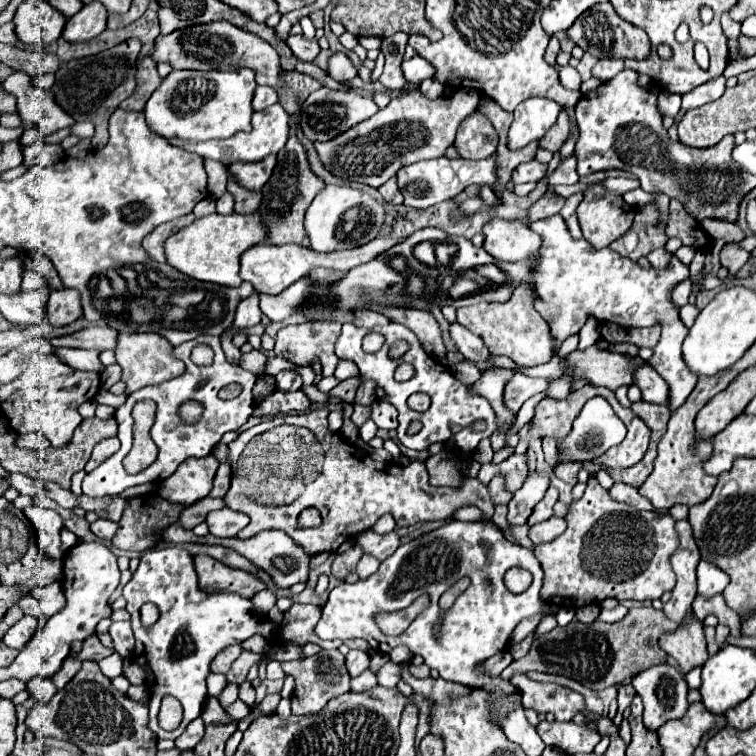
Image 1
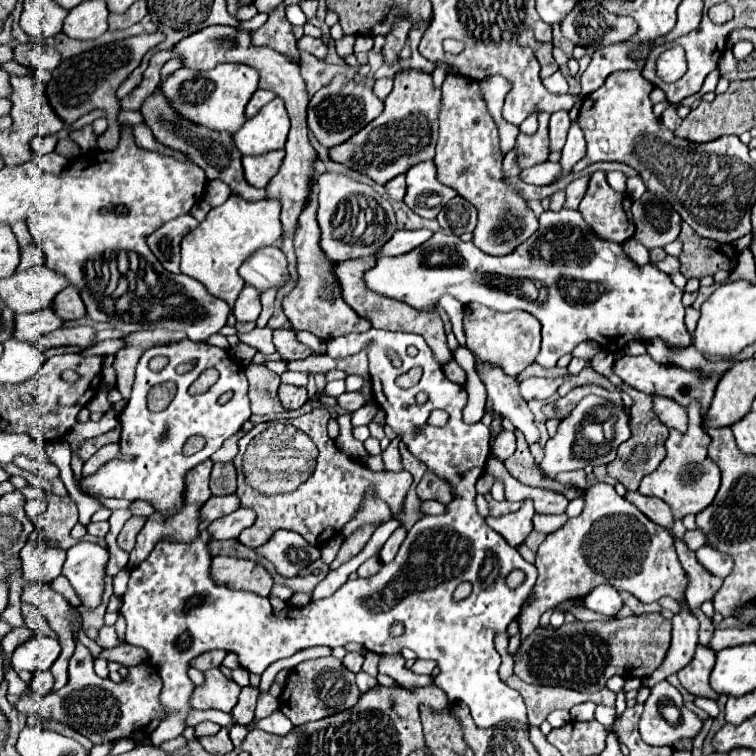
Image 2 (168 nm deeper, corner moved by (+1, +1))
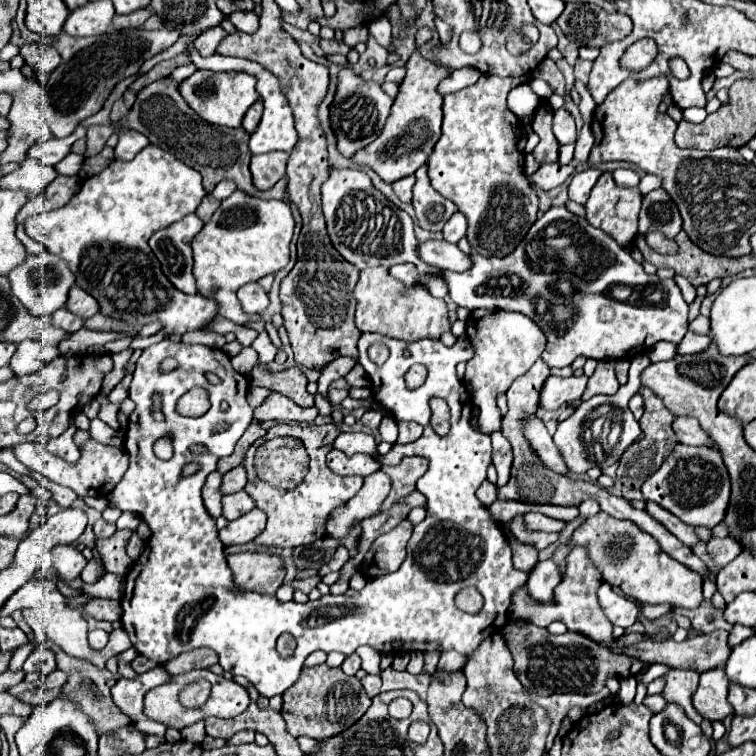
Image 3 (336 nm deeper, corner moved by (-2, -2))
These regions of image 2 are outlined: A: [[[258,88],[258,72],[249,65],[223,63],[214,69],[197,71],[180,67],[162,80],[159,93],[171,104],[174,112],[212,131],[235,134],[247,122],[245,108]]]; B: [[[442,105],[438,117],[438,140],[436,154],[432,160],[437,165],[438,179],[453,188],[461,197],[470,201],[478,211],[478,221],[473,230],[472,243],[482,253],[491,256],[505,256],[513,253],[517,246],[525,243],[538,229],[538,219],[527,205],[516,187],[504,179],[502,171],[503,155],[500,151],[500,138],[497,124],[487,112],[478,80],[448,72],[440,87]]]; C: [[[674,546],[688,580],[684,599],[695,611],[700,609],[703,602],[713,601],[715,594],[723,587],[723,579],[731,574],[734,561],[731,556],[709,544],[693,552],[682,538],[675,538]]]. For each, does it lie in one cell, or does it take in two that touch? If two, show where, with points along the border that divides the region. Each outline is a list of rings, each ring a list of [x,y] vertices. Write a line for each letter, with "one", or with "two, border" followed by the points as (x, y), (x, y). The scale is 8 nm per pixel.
A: one
B: one
C: two, border (696, 552), (696, 560), (707, 571), (722, 579)

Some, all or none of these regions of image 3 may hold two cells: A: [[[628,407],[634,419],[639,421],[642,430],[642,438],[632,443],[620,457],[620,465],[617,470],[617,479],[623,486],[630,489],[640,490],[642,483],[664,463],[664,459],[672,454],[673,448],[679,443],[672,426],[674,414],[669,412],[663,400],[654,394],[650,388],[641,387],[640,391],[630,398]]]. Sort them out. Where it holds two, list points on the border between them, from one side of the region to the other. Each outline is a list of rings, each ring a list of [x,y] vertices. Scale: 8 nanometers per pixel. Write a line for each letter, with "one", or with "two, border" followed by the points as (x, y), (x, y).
A: two, border (639, 392), (643, 400), (643, 412), (639, 420)

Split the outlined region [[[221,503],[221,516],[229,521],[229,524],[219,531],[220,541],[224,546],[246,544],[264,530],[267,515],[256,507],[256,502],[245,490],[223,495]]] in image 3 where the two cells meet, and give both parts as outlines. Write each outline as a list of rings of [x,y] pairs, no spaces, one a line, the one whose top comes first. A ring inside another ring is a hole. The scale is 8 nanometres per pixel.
[[[243,489],[241,492],[223,495],[221,503],[221,516],[228,521],[236,520],[252,509],[257,508],[252,496],[248,495],[248,492]]]
[[[258,507],[247,512],[236,520],[229,521],[225,528],[220,529],[219,537],[224,546],[243,545],[257,538],[264,530],[267,515]]]

